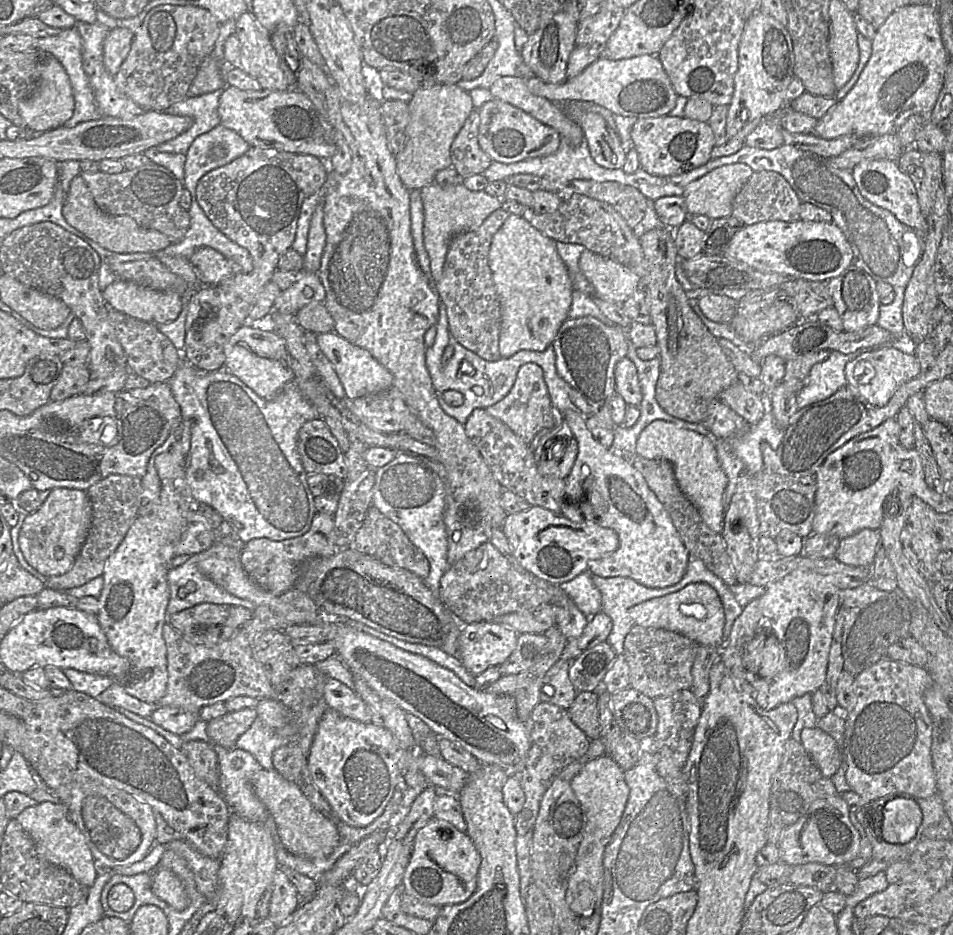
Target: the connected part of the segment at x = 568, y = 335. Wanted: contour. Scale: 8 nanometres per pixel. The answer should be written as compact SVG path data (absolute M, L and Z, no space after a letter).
M591 316L569 317L559 328L550 346L555 353L558 375L587 401L591 406L591 414L604 427L614 430L617 425L611 418L609 403L615 393L615 366L628 353L628 336L625 331Z

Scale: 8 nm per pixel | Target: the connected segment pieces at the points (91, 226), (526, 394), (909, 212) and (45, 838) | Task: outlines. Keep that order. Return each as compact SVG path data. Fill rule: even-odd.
M80 175L75 176L70 183L62 213L68 224L103 248L113 252L157 252L172 244L165 234L140 226L130 216L104 213L95 203L91 191Z
M526 363L518 370L515 383L509 393L499 402L487 407L486 411L506 424L521 440L528 444L542 429L554 426L552 407L542 368L535 363Z
M869 159L857 164L851 174L860 193L872 204L890 211L900 222L910 226L922 238L927 233L926 216L921 212L915 185L903 173L896 161L888 159Z
M37 803L25 808L16 820L33 840L40 856L68 870L79 883L88 887L93 885L100 870L86 844L84 834L68 819L68 808L64 803Z

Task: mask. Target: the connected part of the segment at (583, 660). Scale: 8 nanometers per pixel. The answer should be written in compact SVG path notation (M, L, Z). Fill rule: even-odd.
M607 641L584 650L570 662L569 679L578 691L596 692L615 660L613 648Z

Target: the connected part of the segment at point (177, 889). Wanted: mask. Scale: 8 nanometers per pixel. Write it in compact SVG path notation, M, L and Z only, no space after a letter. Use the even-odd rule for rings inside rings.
M157 868L153 871L151 890L176 910L183 910L188 905L188 897L179 877L170 870Z

